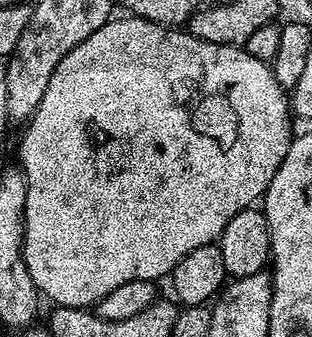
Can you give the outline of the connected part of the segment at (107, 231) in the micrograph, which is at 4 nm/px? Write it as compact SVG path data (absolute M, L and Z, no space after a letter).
M123 16L110 19L105 25L98 27L98 31L94 31L94 35L90 35L90 39L82 39L82 43L78 43L78 47L74 47L70 51L70 55L66 55L66 59L62 59L62 63L58 63L54 75L50 75L50 84L46 87L46 95L42 95L42 103L38 103L38 111L34 111L34 115L23 126L22 132L24 134L20 137L20 162L18 165L23 172L24 180L27 182L26 209L24 211L24 258L26 259L26 267L30 271L30 279L34 279L36 288L47 300L49 297L53 301L51 304L56 307L86 309L96 306L102 298L110 295L110 291L122 287L122 283L130 283L131 281L159 282L160 277L167 278L171 274L172 268L178 263L178 259L182 259L182 255L190 255L190 251L196 250L197 247L206 247L219 242L226 223L230 223L230 219L234 219L234 215L238 215L238 211L253 208L263 198L265 191L270 187L270 179L274 179L274 171L278 171L278 167L282 167L282 159L286 159L286 151L294 136L294 130L292 130L294 114L290 108L289 94L280 86L278 79L273 75L269 62L254 59L254 55L250 55L239 45L210 43L206 39L198 39L192 33L181 31L176 27L158 25L155 21L147 21L141 17Z

